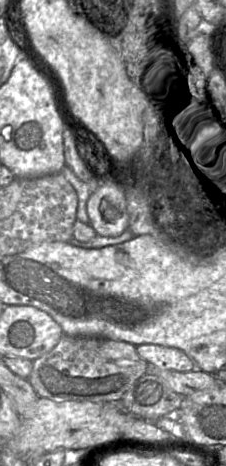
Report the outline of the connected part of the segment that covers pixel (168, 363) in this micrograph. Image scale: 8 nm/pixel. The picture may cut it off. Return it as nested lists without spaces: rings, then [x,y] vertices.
[[[139,344],[135,347],[138,355],[151,367],[178,372],[193,370],[193,360],[181,349],[157,344]]]

